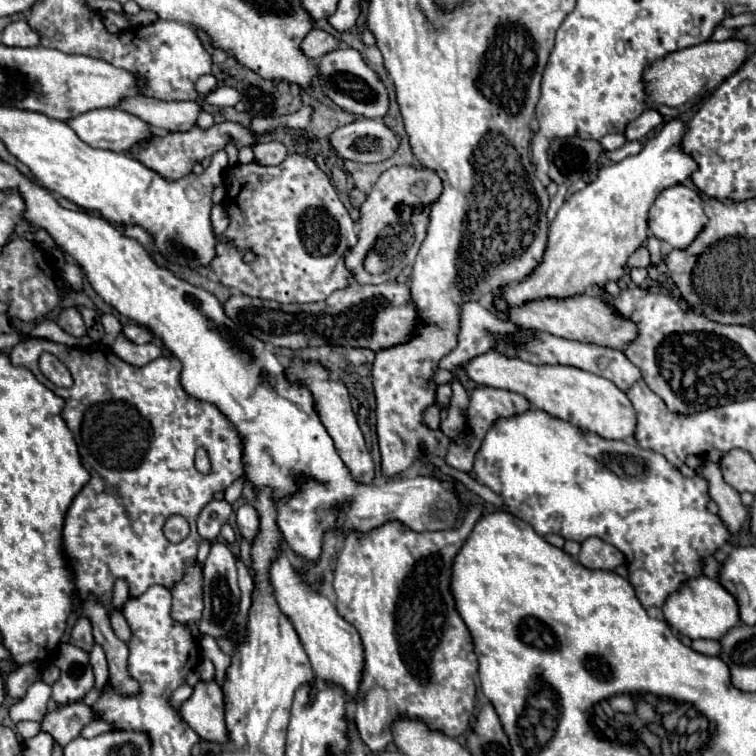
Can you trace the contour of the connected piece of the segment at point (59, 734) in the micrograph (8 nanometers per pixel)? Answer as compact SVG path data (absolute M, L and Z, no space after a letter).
M76 701L58 707L58 711L48 711L42 721L42 729L48 731L56 739L56 743L64 748L64 745L68 745L82 733L88 723L98 717L100 715L90 705L84 705L84 701Z

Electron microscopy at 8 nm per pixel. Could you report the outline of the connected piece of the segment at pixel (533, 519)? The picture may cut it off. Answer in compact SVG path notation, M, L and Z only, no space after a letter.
M530 409L522 415L496 421L476 453L474 473L478 483L486 483L496 495L500 495L508 505L508 511L528 521L536 533L546 535L552 531L578 543L588 537L600 537L620 549L626 557L628 581L646 609L660 609L660 605L664 605L664 597L668 597L680 581L704 575L704 559L714 555L730 539L728 529L724 529L724 521L720 521L718 515L712 515L706 507L710 497L704 477L684 477L656 451L582 433L578 427L540 409Z

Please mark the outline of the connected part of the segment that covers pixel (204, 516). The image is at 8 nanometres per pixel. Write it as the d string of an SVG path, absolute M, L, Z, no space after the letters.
M212 499L200 511L200 517L198 517L198 533L200 533L200 537L208 539L208 541L216 541L216 537L220 533L220 527L228 521L230 513L232 513L232 505L228 501Z

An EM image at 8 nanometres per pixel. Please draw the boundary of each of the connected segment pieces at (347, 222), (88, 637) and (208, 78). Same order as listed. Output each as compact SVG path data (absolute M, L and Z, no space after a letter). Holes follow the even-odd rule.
M290 153L276 167L268 167L258 161L228 167L226 197L222 205L226 207L230 225L216 243L212 273L224 287L280 303L312 303L324 301L334 291L348 285L344 257L356 243L356 223L338 199L328 175L304 153ZM244 249L252 249L252 253L256 253L256 261L252 261L252 265L244 261Z
M80 617L76 621L76 625L72 627L72 633L70 633L70 645L76 645L84 651L92 649L94 645L94 639L92 639L92 627L90 627L90 621L86 617Z
M204 75L204 77L200 77L200 79L196 81L196 89L198 89L198 93L200 93L202 97L208 95L208 93L212 93L216 87L218 87L218 83L216 83L216 77L214 77L214 75Z

